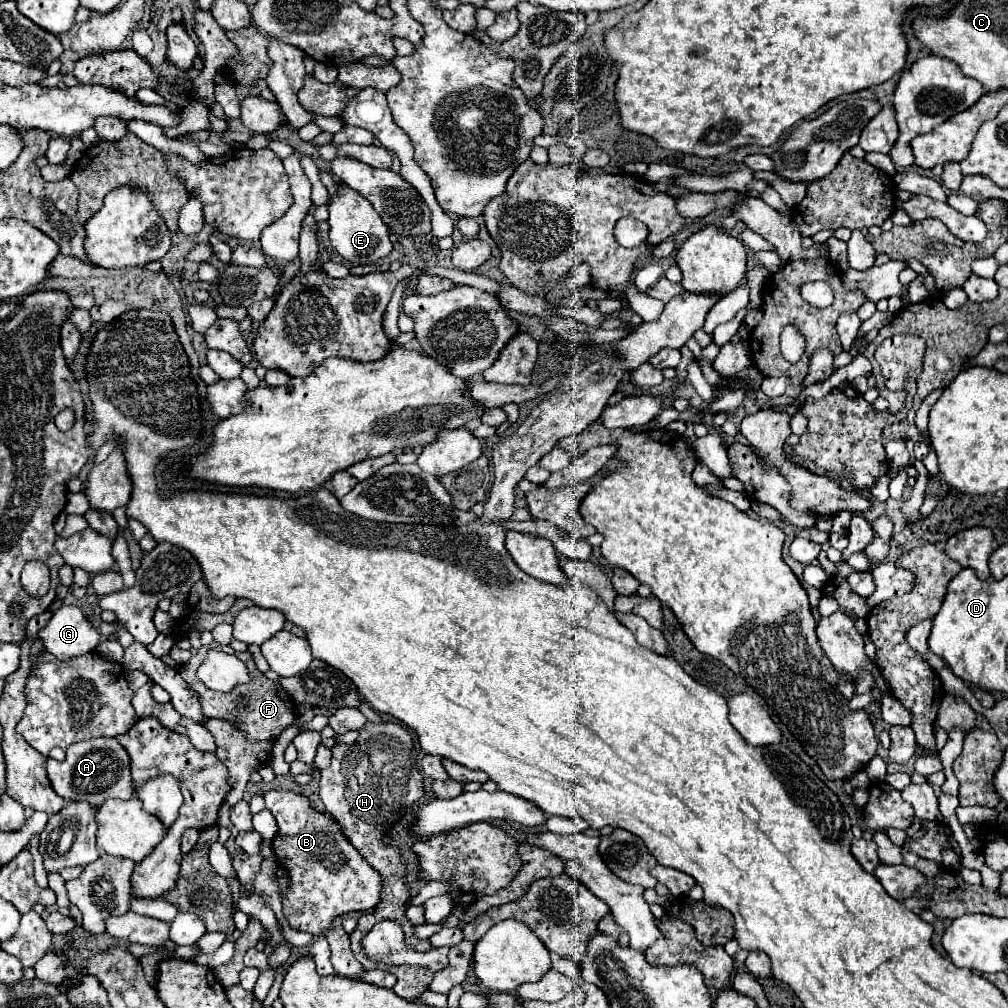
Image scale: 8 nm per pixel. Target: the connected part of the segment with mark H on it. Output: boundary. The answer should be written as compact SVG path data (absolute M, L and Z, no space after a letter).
M384 720L382 724L366 722L362 730L358 730L358 738L352 744L338 744L332 748L332 764L320 772L320 798L326 806L326 812L342 826L344 836L352 842L352 846L368 860L368 864L382 876L380 902L374 908L374 914L362 914L358 918L358 926L352 940L354 956L364 964L366 958L362 954L362 938L370 932L370 928L382 920L398 922L404 930L404 942L416 950L430 950L428 940L416 940L412 934L412 922L404 916L410 892L406 890L406 866L402 864L402 856L392 846L384 846L384 832L400 818L402 810L414 808L422 796L422 774L416 768L416 748L410 732L392 720Z

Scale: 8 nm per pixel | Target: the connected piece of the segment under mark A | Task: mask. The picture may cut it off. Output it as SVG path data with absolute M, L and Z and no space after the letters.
M98 736L98 738L90 738L86 742L72 744L68 748L66 760L58 762L58 760L48 758L46 768L48 768L48 778L50 778L54 792L68 802L86 800L86 802L94 802L98 806L108 798L118 798L118 800L134 798L134 782L132 782L132 774L128 770L130 768L128 752L116 738Z

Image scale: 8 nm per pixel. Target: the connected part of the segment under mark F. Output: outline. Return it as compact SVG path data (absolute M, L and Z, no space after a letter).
M202 646L184 666L180 666L180 676L184 678L184 682L194 688L200 696L200 704L202 704L202 714L204 718L220 718L230 722L234 728L242 730L246 734L248 740L274 740L278 738L288 726L294 724L296 720L296 706L292 702L292 698L286 694L286 690L282 690L282 686L278 686L278 682L268 680L254 664L254 658L250 652L236 652L236 656L240 660L246 662L246 668L250 672L250 682L242 684L240 688L234 688L230 692L212 692L210 688L204 686L204 682L198 680L196 670L202 664L202 660L206 658L210 646Z

